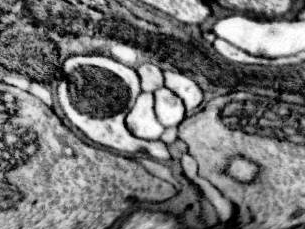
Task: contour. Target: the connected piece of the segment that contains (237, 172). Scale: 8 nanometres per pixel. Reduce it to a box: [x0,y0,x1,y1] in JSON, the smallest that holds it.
[225,155,261,183]

